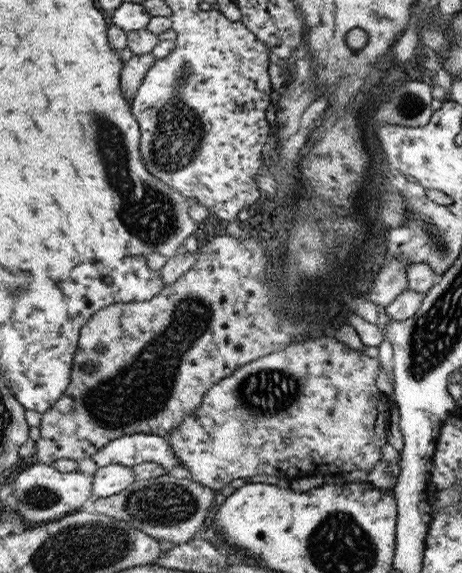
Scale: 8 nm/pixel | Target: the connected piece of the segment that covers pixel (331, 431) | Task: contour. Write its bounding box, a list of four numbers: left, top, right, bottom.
[168,335,391,490]

